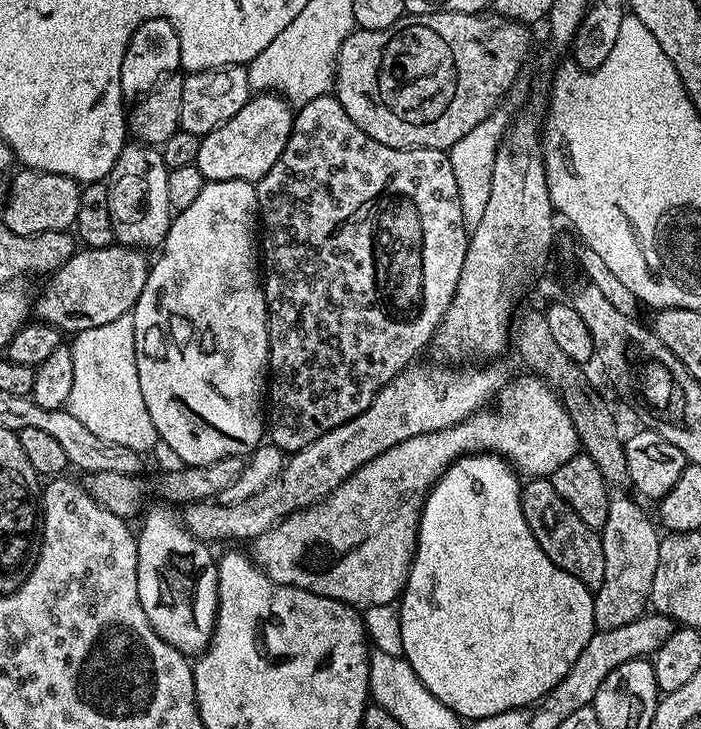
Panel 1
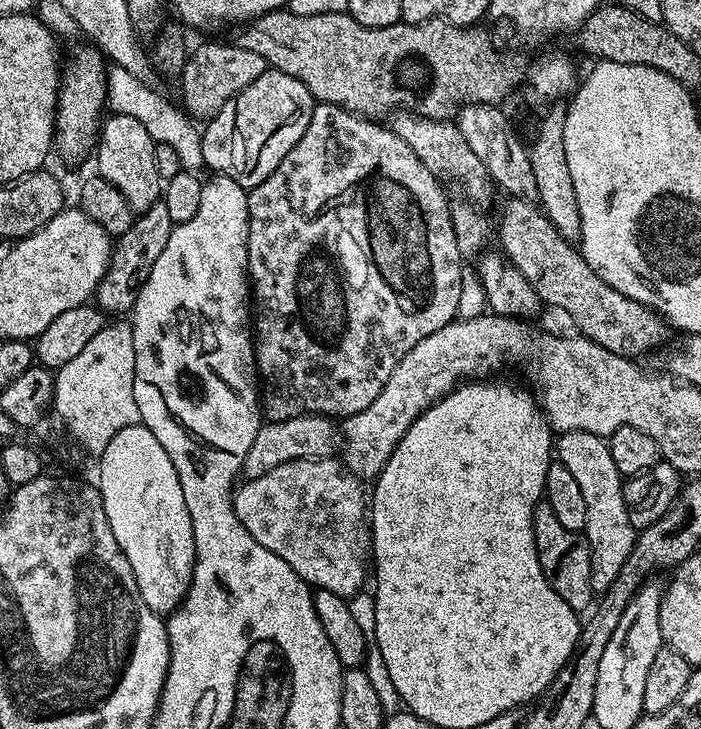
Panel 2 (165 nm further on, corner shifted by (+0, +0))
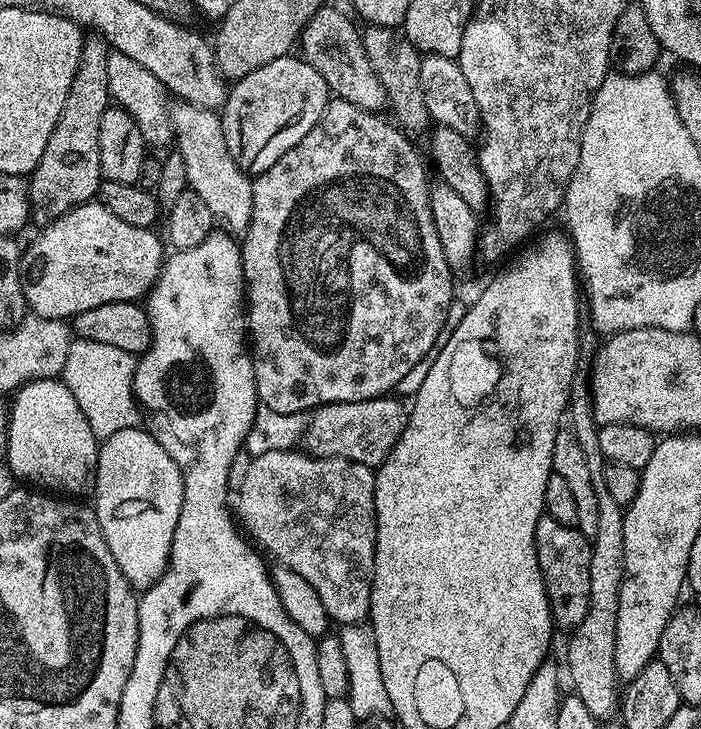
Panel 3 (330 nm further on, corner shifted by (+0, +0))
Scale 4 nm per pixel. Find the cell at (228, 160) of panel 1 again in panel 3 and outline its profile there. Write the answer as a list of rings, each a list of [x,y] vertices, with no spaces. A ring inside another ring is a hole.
[[[296,54],[274,58],[274,62],[266,62],[266,66],[258,66],[246,78],[235,81],[224,100],[220,121],[236,165],[252,178],[270,170],[286,150],[310,134],[329,99],[326,78]]]

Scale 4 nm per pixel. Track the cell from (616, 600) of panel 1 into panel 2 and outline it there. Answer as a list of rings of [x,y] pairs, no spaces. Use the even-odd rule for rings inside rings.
[[[582,430],[559,433],[554,440],[554,456],[558,463],[570,470],[570,475],[576,479],[584,495],[586,526],[583,533],[592,551],[592,590],[593,593],[603,594],[618,578],[619,571],[630,558],[638,535],[637,528],[630,522],[630,514],[626,514],[625,477],[620,475],[618,466],[614,466],[614,457],[610,455],[608,441],[603,436]]]

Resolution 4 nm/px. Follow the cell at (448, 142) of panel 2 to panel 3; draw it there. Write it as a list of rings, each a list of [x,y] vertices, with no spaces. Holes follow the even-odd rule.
[[[331,6],[319,8],[300,33],[298,52],[307,64],[322,74],[322,78],[326,78],[326,86],[333,97],[354,102],[354,106],[365,108],[367,112],[379,113],[380,107],[388,104],[388,95],[370,66],[370,58],[366,58],[361,29],[352,25],[353,17],[349,16]]]

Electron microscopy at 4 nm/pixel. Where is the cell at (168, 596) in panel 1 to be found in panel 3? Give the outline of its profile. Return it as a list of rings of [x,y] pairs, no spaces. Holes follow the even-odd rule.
[[[137,426],[118,430],[99,445],[96,453],[94,511],[98,526],[118,562],[118,570],[133,589],[143,590],[168,569],[174,526],[182,510],[184,479],[180,468],[152,433]]]

